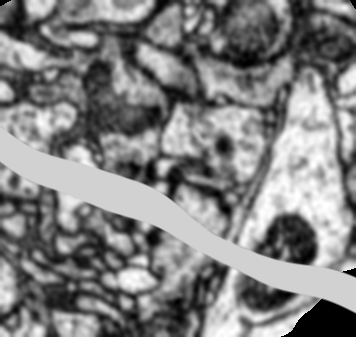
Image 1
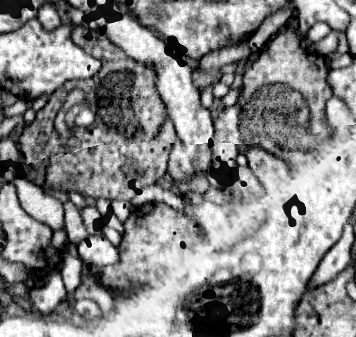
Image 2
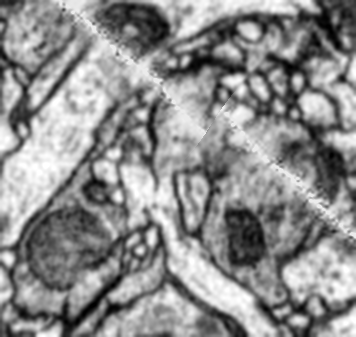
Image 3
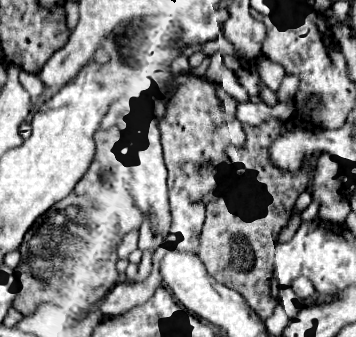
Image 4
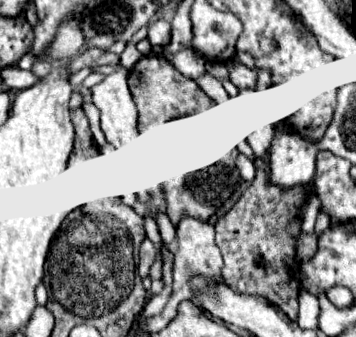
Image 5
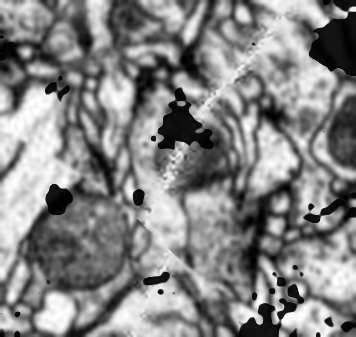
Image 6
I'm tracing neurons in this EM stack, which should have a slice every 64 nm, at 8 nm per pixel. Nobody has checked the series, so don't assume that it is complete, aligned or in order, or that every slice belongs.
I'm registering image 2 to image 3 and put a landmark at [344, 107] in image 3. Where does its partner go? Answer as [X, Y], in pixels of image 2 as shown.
[17, 203]

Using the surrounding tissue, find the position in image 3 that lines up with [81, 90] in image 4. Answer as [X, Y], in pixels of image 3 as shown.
[79, 88]

